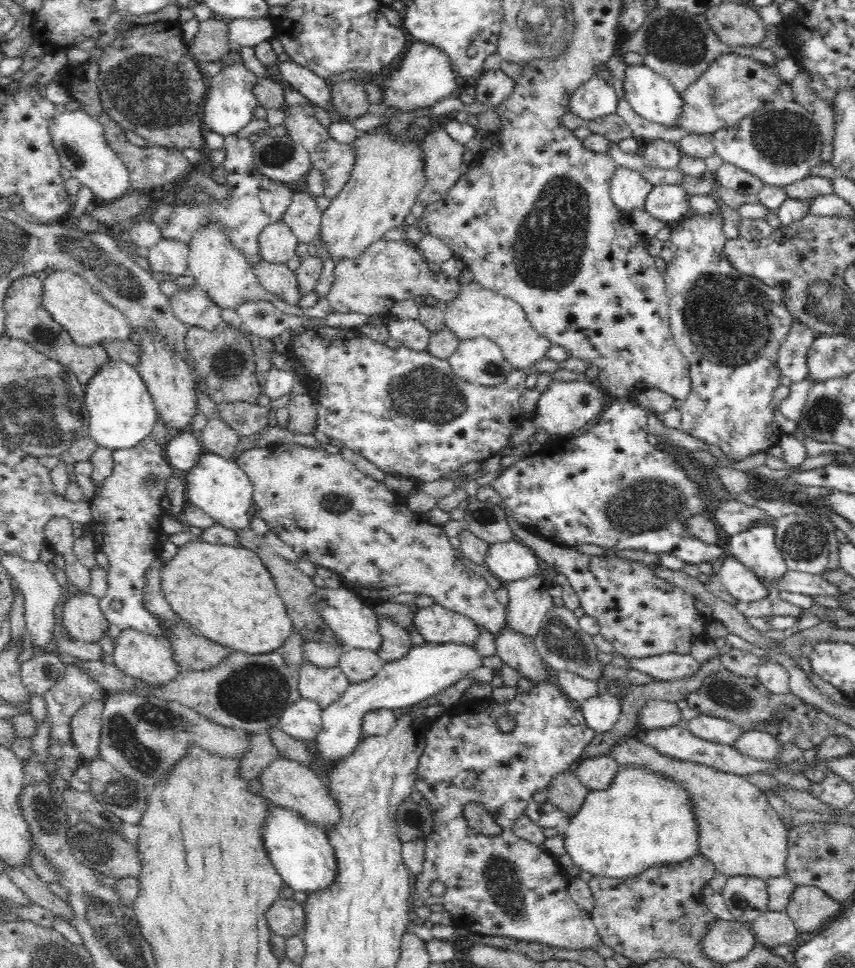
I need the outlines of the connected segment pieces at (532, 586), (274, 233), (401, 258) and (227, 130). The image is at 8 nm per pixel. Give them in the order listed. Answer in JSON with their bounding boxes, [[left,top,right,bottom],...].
[[506,572,556,638],[258,222,298,264],[328,240,460,314],[202,60,260,136]]

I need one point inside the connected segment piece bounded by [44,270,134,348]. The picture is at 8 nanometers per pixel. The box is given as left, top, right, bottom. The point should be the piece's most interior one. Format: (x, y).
(84, 314)

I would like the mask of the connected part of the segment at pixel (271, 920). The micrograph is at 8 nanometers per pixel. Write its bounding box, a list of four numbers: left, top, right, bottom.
[266,894,306,940]

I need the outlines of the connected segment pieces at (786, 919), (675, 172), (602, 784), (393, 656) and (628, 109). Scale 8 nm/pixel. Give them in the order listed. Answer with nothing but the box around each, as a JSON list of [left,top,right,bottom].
[[750,910,798,950],[608,142,682,186],[576,756,620,792],[376,614,412,662],[616,98,690,144]]

